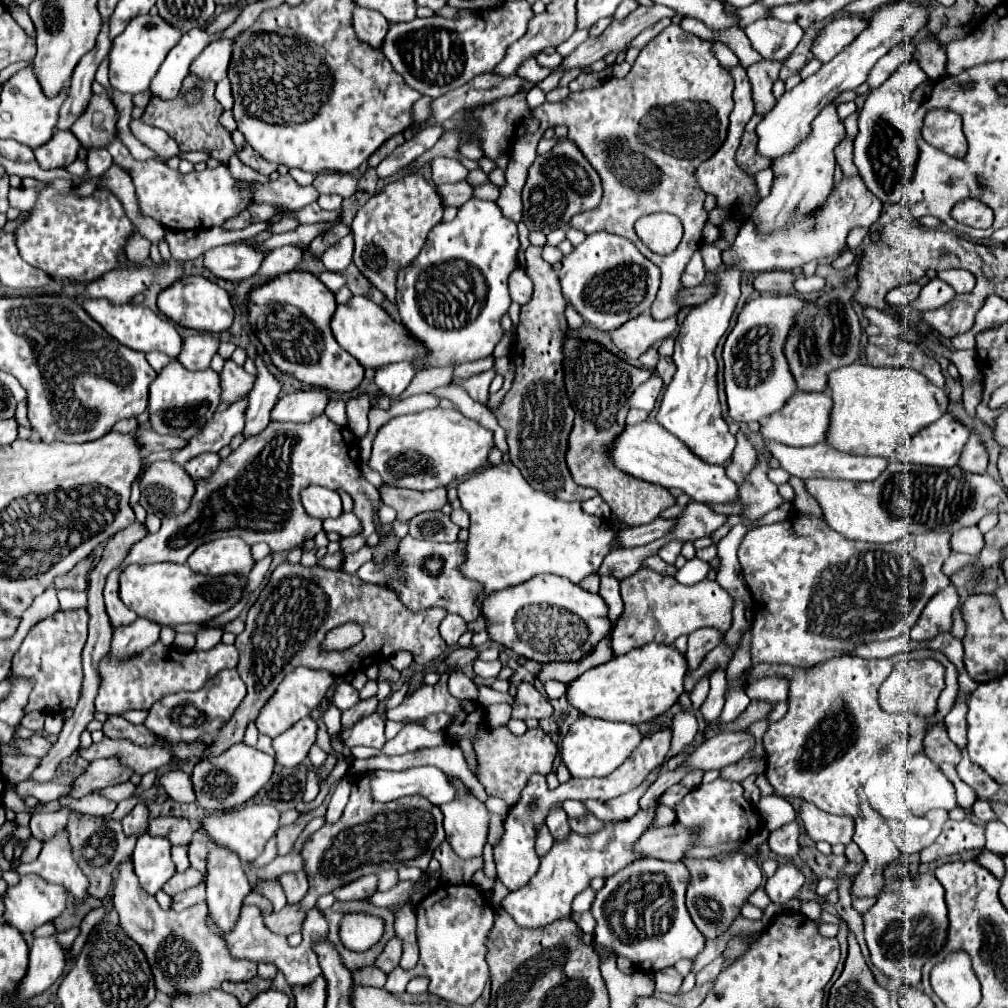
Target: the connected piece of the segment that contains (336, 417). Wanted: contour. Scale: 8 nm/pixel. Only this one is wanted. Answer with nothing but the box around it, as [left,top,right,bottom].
[325,399,349,426]

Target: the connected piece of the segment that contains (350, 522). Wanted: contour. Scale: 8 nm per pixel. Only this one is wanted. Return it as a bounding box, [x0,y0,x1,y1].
[323,512,361,538]

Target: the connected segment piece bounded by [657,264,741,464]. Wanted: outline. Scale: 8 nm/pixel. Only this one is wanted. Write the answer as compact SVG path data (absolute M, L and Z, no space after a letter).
M731 264L725 270L715 272L715 294L703 304L689 310L687 318L681 324L681 330L675 338L673 362L677 364L677 372L671 384L665 388L657 422L677 436L691 452L701 456L701 460L709 464L725 464L725 460L733 454L735 436L729 434L727 422L721 418L721 406L717 396L717 360L713 356L719 338L727 332L729 320L739 300L739 284L741 270Z

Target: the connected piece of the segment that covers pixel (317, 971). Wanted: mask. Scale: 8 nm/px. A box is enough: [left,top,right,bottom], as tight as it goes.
[219,906,327,986]

